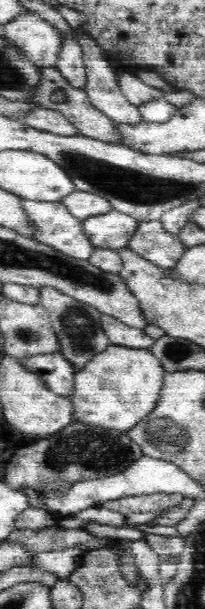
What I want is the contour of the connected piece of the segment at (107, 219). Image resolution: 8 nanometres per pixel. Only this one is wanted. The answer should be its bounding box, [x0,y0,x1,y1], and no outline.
[82,209,140,250]

